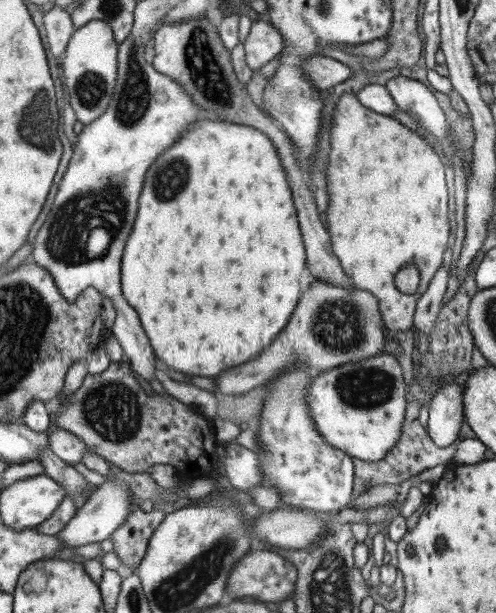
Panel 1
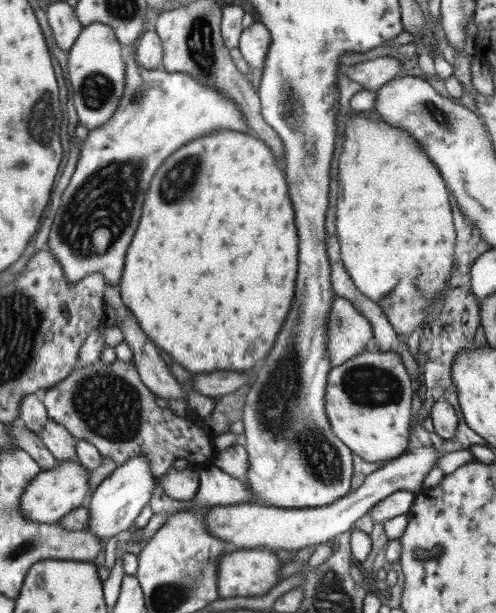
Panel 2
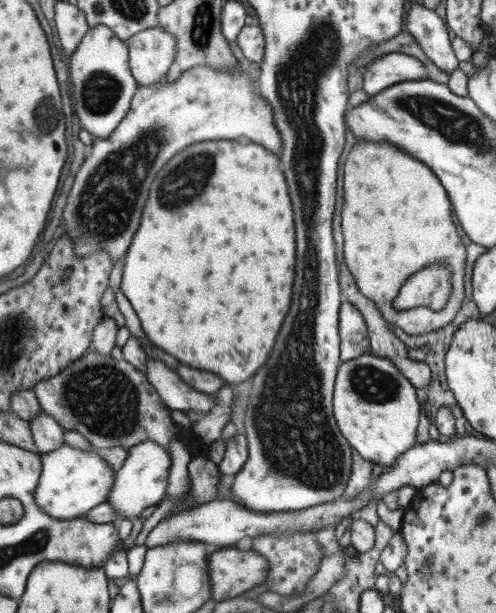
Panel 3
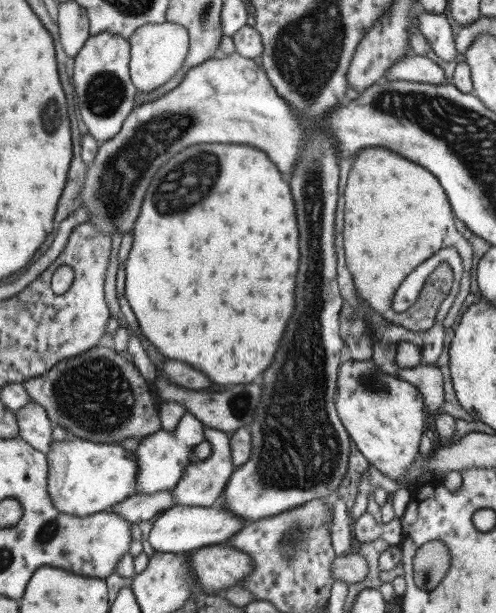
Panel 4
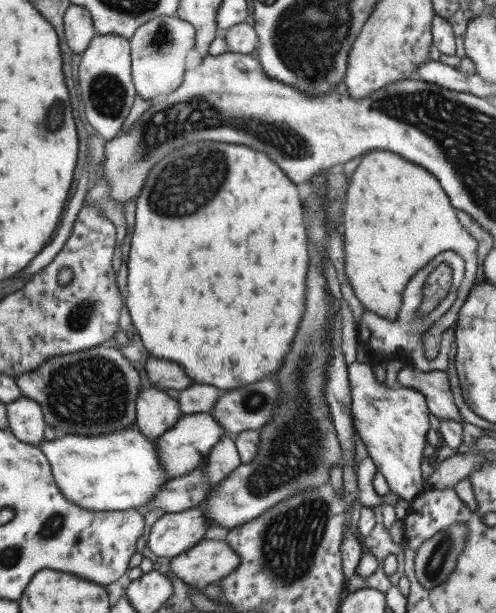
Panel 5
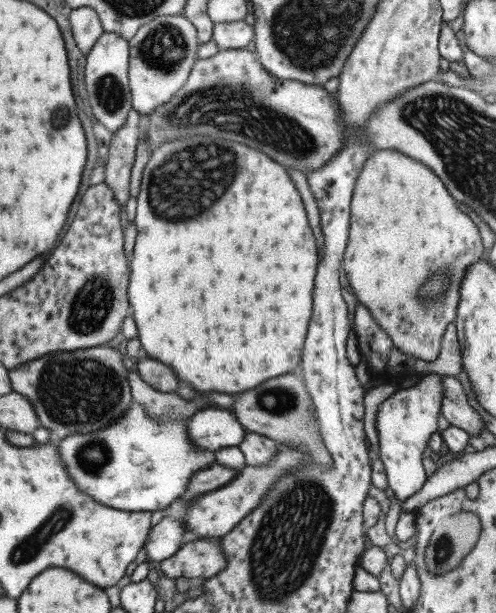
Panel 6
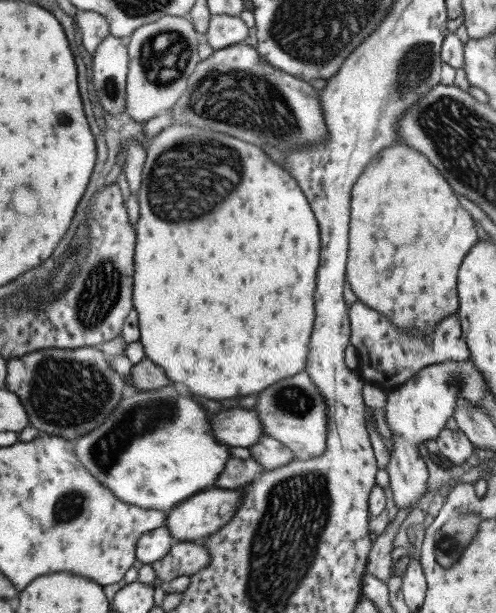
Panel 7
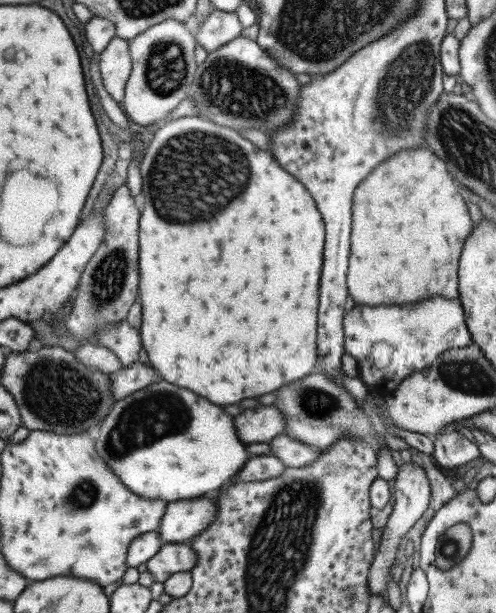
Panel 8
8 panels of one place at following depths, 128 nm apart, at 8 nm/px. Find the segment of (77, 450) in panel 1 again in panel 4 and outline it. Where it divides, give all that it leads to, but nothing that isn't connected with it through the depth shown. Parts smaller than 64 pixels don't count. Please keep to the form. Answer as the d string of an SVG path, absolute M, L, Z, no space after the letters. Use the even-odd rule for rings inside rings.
M29 402L14 412L18 424L18 437L31 448L46 453L52 443L51 422L42 406Z

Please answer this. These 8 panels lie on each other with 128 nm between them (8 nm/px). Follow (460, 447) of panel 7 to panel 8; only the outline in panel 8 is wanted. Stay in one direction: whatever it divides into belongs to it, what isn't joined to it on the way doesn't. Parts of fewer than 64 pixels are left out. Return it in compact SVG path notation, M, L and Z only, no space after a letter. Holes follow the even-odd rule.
M446 429L432 437L432 457L446 471L455 471L458 466L480 458L478 448L457 431Z

